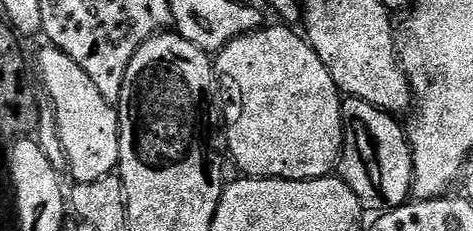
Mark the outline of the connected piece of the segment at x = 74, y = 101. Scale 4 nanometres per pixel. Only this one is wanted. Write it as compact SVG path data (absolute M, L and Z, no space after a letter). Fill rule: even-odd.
M47 44L40 52L35 66L39 69L39 78L43 81L43 90L46 101L51 103L57 116L57 132L61 136L61 144L65 148L67 157L67 170L72 174L75 182L92 182L101 180L105 176L116 173L119 168L119 153L121 152L121 140L119 139L119 111L101 92L97 92L97 84L85 76L81 64L69 60L65 52L57 47Z

